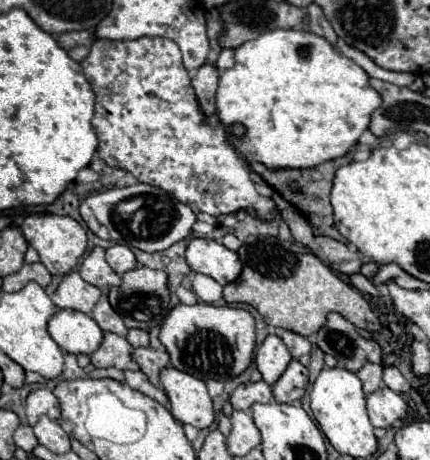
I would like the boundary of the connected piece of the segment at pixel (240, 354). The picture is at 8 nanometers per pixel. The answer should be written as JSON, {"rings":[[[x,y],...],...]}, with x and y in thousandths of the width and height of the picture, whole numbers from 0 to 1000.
{"rings":[[[484,659],[409,663],[372,715],[372,741],[386,754],[400,798],[442,811],[470,828],[526,828],[558,815],[581,789],[595,754],[591,689],[563,667],[498,667]]]}

